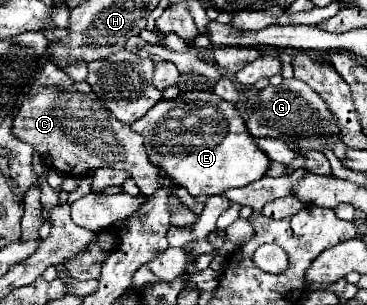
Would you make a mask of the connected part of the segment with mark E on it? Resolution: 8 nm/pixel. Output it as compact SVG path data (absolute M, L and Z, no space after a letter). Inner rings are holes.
M186 91L172 101L160 101L132 129L144 137L150 163L194 197L222 195L228 189L258 181L268 173L272 163L258 149L236 105L208 91Z

